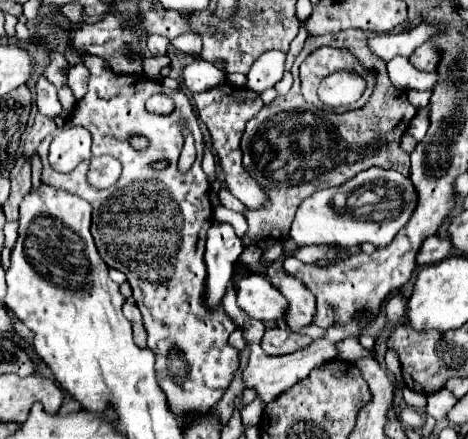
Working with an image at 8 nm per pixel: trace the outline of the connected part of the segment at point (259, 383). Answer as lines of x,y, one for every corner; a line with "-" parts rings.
228,282
226,286
226,294
222,298
222,308
224,312
230,316
230,320
244,330
244,342
246,346
250,348
250,356
248,356
248,366
244,368
242,372
242,380
244,380
244,386
246,388
252,388
256,390
256,396
268,404
272,402
274,398
278,398
284,390
288,390
290,386
294,386
298,380
306,378
306,374
314,368
314,366
320,366
322,362
328,362
328,360
334,360
336,358
336,342
342,340
342,338
348,338
348,336
354,336
358,338
362,330
358,330
358,326
334,326
334,328
328,328
326,330
326,336
324,338
318,338
312,342
312,346
304,348
304,350
298,350
294,354
286,354
286,356
268,356
264,354
264,350
260,348
260,338
265,332
265,325
260,320
254,320
250,318
248,314
242,314
242,310
238,310
236,306
236,290
234,290
234,284

